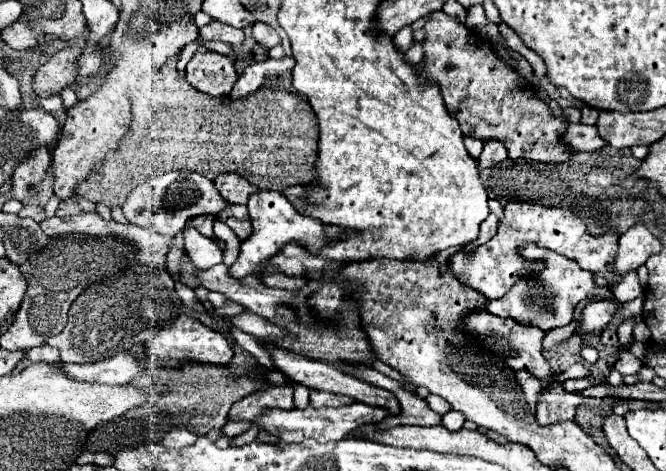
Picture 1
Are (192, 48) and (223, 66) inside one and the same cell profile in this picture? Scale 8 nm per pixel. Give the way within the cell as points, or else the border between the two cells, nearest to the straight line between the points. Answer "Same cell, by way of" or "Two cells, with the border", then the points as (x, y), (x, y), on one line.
Two cells, with the border (185, 77), (186, 67), (190, 62), (190, 59), (192, 59), (192, 57), (196, 55), (196, 53), (206, 53), (209, 51)

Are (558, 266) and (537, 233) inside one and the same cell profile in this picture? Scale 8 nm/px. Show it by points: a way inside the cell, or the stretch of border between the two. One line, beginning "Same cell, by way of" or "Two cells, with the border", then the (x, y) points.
Two cells, with the border (522, 246), (535, 243), (535, 246), (555, 251), (560, 253), (560, 255), (564, 255), (565, 258), (573, 259), (578, 263)

